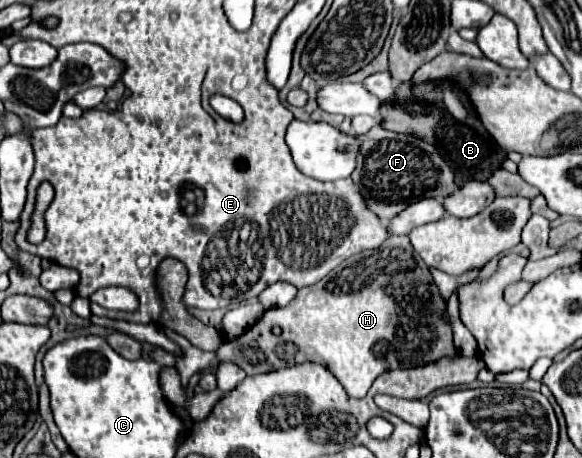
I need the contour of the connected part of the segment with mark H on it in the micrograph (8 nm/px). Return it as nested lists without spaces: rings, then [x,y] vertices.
[[[390,237],[378,249],[358,253],[340,263],[318,283],[302,287],[294,303],[288,307],[268,309],[262,321],[248,327],[242,335],[228,339],[218,349],[218,359],[234,361],[246,371],[246,375],[270,373],[302,361],[320,363],[342,383],[350,397],[362,399],[372,381],[384,371],[396,367],[422,367],[456,355],[450,325],[440,321],[440,311],[446,315],[446,303],[432,283],[428,267],[422,263],[422,259],[418,259],[418,253],[412,251],[406,237]]]

